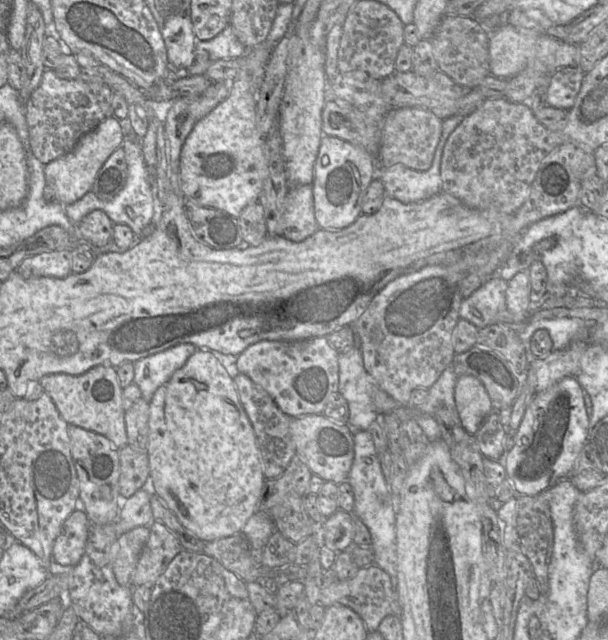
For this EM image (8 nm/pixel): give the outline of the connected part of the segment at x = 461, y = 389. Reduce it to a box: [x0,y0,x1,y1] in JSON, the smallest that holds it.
[454,375,494,435]

